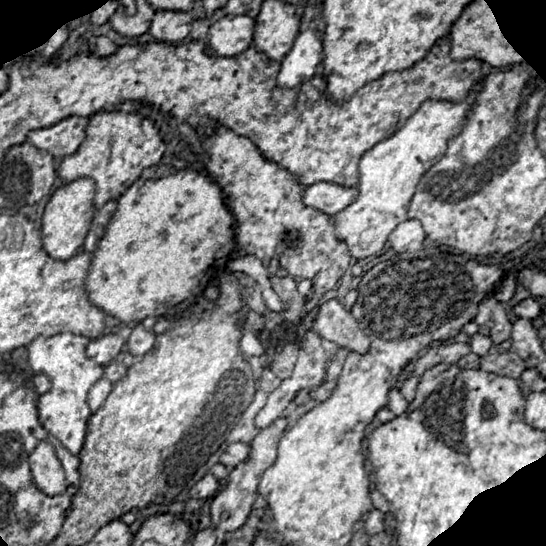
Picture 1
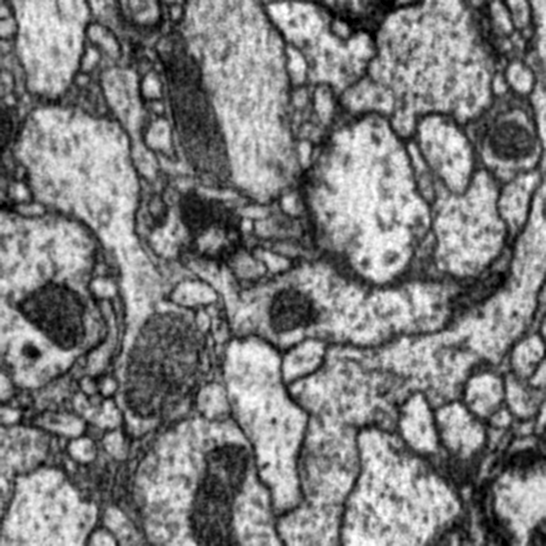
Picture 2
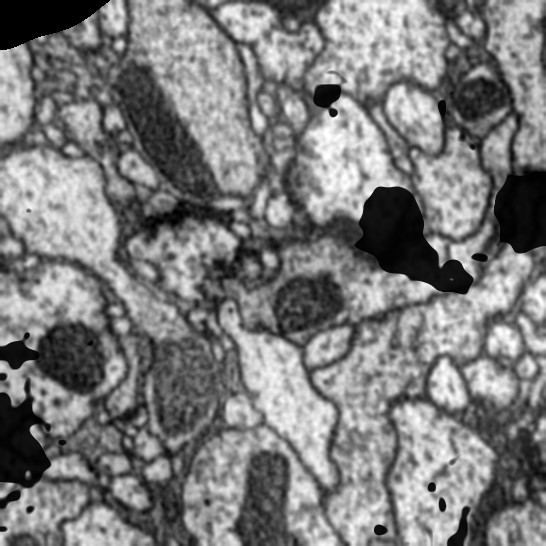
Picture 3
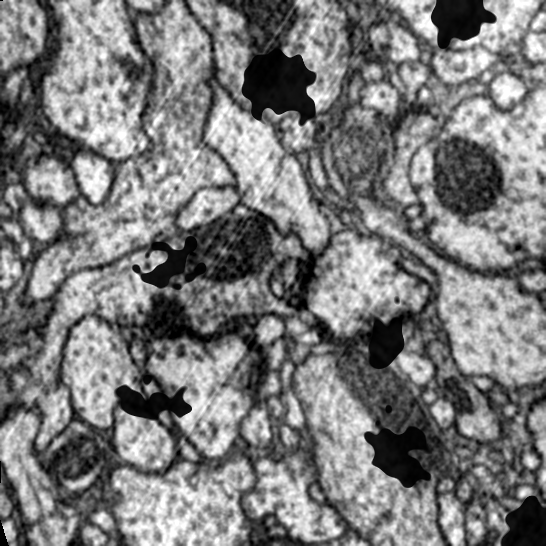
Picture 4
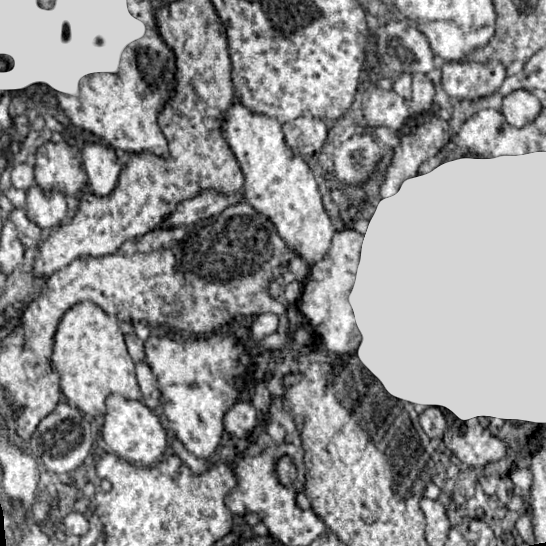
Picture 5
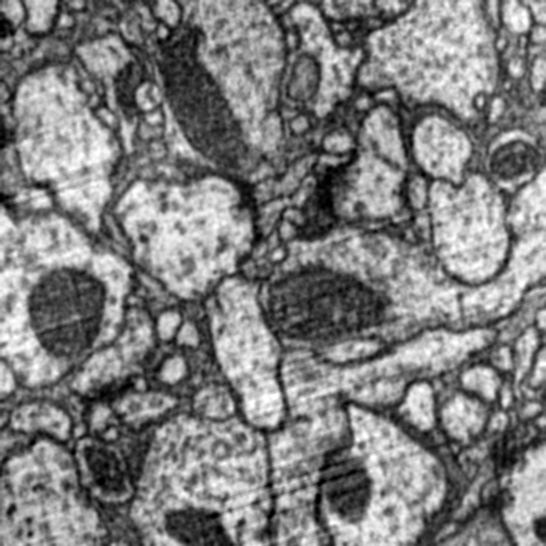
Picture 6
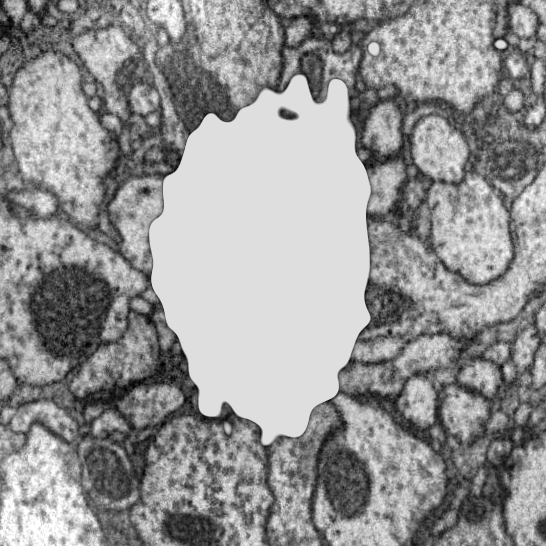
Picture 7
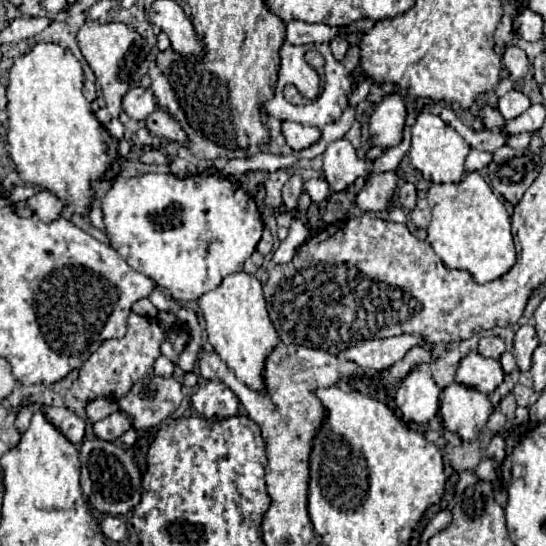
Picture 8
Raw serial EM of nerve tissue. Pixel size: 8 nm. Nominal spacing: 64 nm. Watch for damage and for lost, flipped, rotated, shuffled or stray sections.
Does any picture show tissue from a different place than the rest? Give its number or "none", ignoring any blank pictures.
none

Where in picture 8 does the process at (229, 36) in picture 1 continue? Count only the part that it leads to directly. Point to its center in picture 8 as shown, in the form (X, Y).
(487, 375)

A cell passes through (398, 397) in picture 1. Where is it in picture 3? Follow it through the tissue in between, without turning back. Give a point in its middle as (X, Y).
(122, 326)

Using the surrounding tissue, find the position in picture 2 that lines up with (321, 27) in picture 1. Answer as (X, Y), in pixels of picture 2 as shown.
(430, 468)

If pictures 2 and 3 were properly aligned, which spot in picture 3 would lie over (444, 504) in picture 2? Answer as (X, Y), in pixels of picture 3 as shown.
(489, 463)

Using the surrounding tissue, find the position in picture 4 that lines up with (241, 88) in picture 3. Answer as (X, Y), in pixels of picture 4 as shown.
(317, 456)

